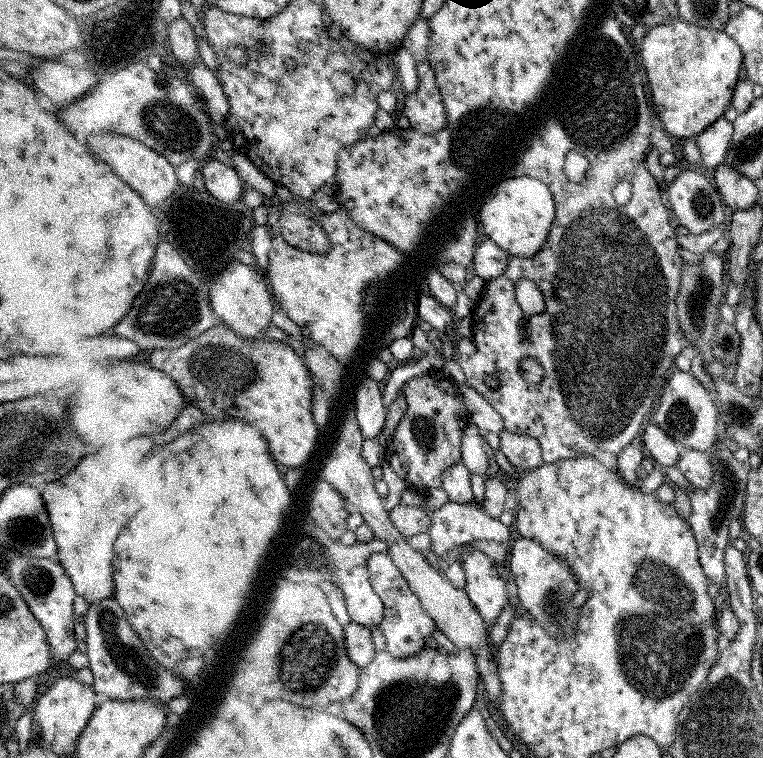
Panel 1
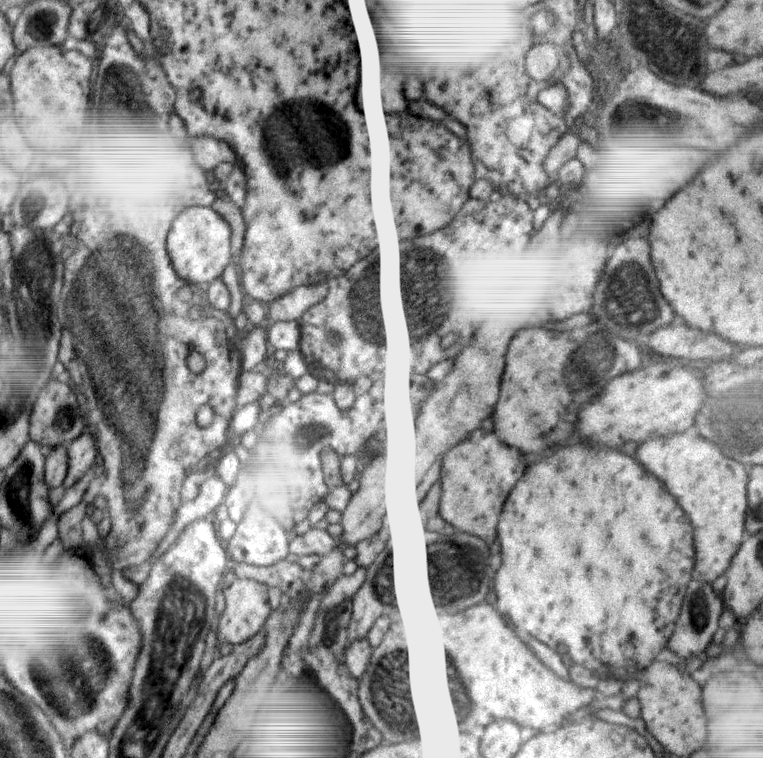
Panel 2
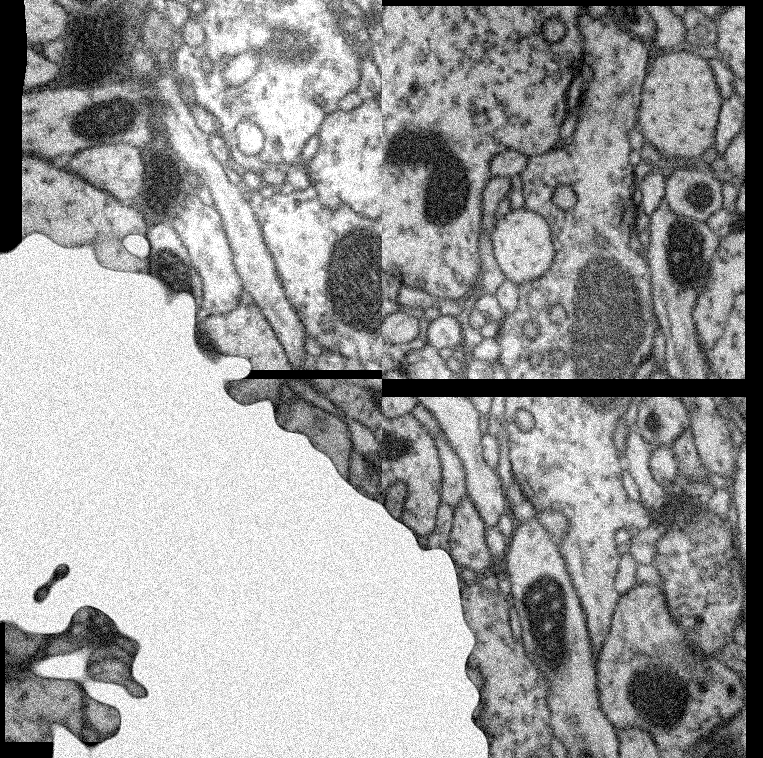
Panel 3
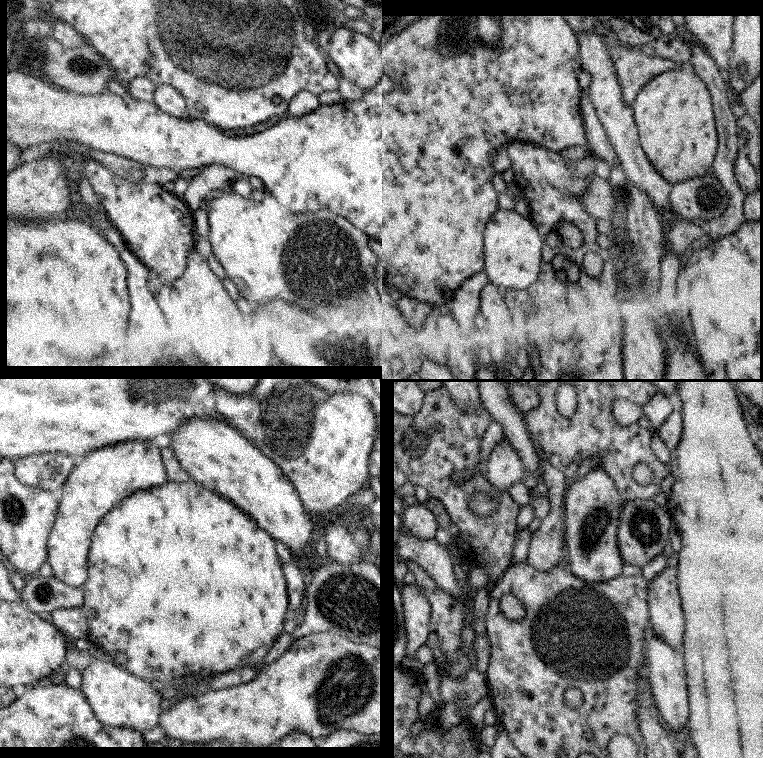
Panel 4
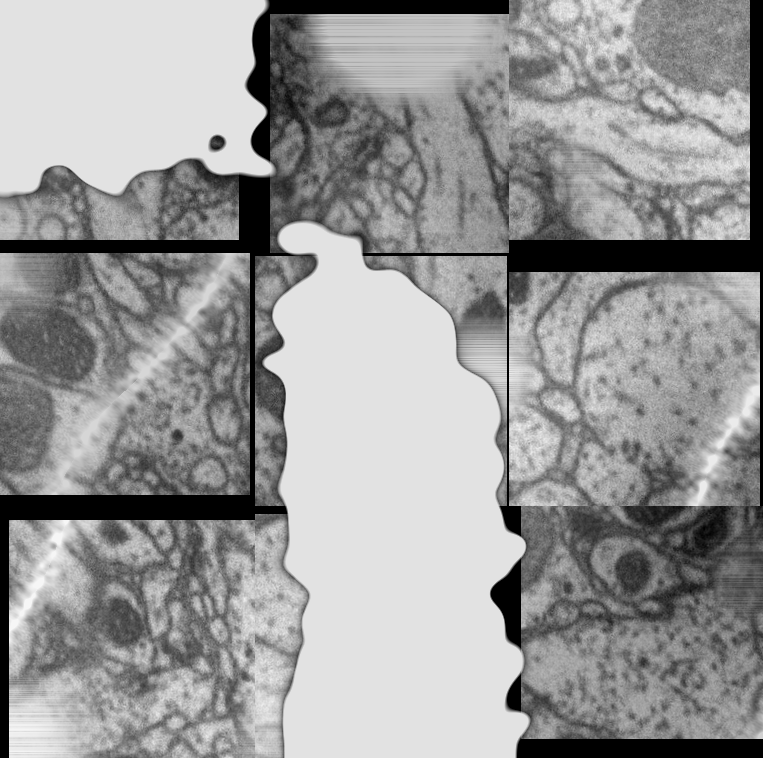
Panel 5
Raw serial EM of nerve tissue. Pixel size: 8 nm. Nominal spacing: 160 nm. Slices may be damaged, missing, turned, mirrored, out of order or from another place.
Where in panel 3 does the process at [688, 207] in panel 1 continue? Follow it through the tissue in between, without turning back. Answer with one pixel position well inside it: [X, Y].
[692, 194]

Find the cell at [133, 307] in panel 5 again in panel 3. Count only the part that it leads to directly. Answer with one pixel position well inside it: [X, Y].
[459, 417]

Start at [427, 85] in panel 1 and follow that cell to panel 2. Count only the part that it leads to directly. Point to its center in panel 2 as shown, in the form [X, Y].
[386, 91]

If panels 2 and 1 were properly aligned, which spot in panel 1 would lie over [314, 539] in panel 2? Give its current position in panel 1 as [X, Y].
[406, 516]

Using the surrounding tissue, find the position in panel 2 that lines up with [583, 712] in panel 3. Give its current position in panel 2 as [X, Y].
[146, 697]

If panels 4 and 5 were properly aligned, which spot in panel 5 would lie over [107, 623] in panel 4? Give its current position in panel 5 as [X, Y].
[600, 409]

